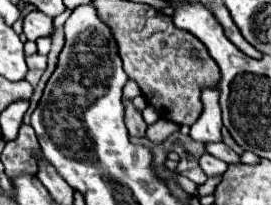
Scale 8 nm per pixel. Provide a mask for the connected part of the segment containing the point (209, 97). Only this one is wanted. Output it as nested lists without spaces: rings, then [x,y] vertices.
[[[202,87],[202,115],[190,127],[190,137],[200,143],[222,141],[222,113],[218,105],[220,91],[216,87]]]

